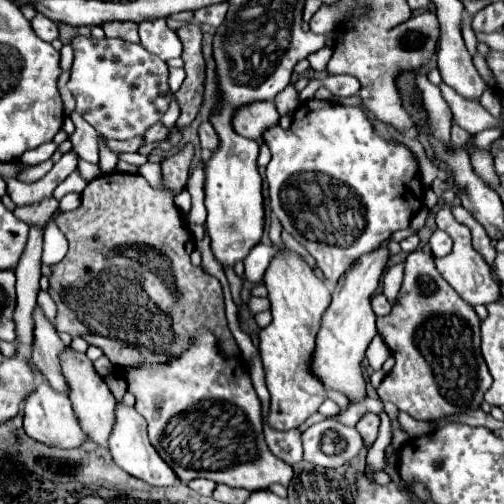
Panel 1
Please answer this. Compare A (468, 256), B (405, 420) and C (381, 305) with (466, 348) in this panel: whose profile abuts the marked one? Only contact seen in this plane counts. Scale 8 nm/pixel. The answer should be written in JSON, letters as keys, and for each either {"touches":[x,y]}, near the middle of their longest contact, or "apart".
{"A":{"touches":[450,284]},"B":{"touches":[414,417]},"C":{"touches":[388,314]}}

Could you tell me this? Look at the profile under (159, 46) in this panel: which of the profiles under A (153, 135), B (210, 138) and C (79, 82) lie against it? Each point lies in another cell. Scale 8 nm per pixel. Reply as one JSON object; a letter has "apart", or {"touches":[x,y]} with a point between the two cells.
{"A":"apart","B":"apart","C":{"touches":[152,53]}}

